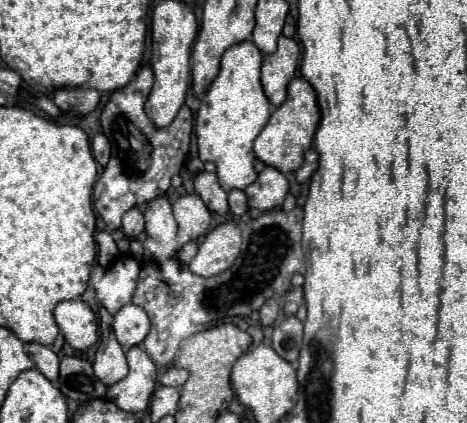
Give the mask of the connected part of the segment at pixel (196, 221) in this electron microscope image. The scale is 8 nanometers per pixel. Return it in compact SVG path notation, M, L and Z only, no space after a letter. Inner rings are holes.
M197 193L183 195L173 203L173 215L179 225L177 241L183 245L187 241L199 239L207 233L211 223L211 213L203 199L199 199Z

